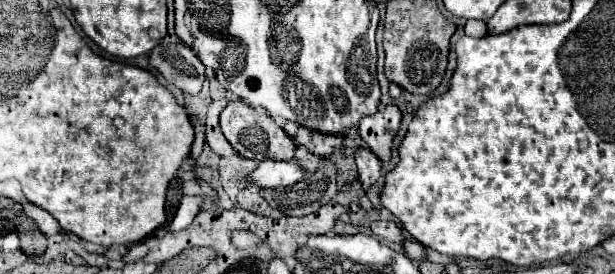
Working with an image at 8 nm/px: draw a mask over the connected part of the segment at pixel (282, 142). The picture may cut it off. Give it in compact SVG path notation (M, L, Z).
M230 101L220 113L220 127L228 143L244 159L250 159L256 163L266 161L266 159L272 159L272 161L292 161L294 159L294 151L296 151L294 139L288 133L284 133L284 129L264 109L250 107L242 101Z

